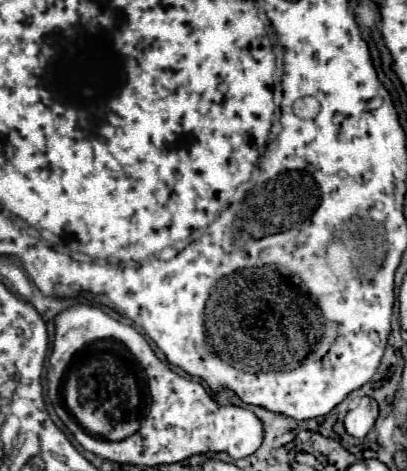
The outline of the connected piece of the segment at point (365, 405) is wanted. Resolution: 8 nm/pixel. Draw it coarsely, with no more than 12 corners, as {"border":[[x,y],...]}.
{"border":[[363,397],[345,417],[347,433],[365,437],[379,415],[377,401]]}

